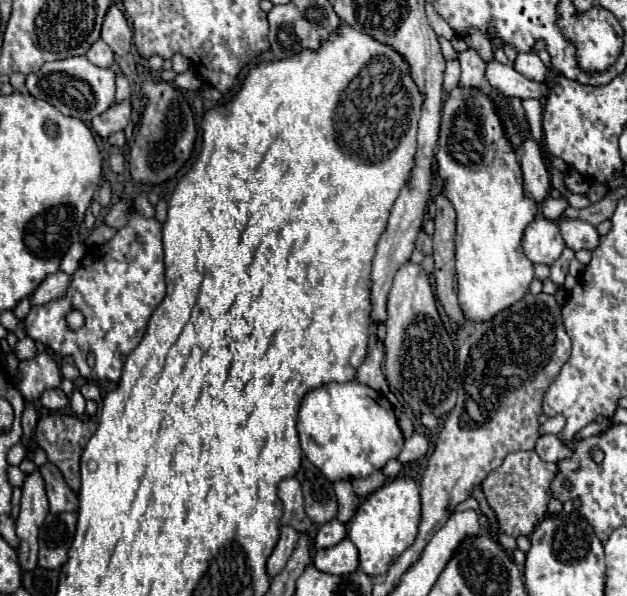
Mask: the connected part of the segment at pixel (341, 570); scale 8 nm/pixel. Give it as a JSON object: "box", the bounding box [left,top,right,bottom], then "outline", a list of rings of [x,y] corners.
{"box":[314,538,358,574],"outline":[[[350,538],[314,554],[314,566],[328,574],[352,574],[358,570],[358,564],[358,548],[350,542]]]}

